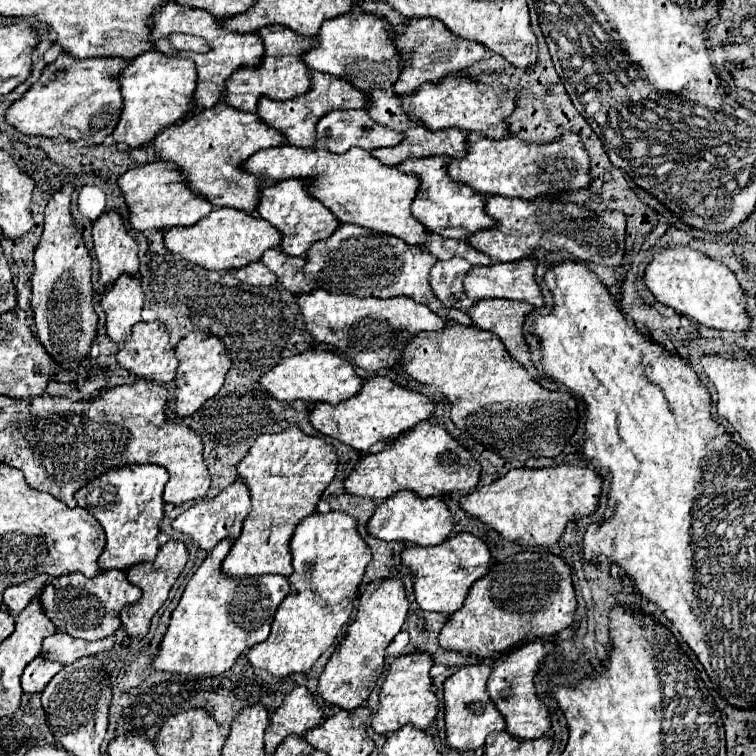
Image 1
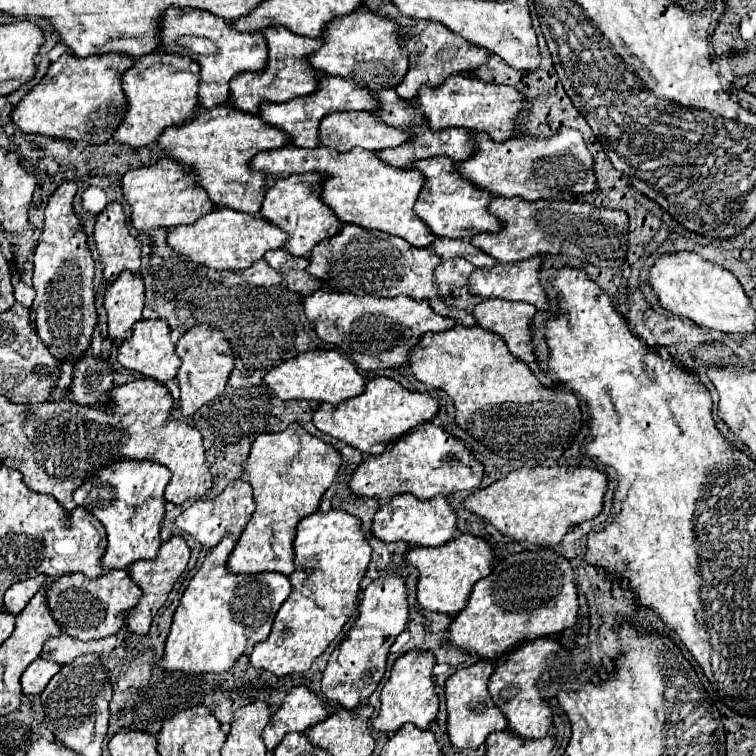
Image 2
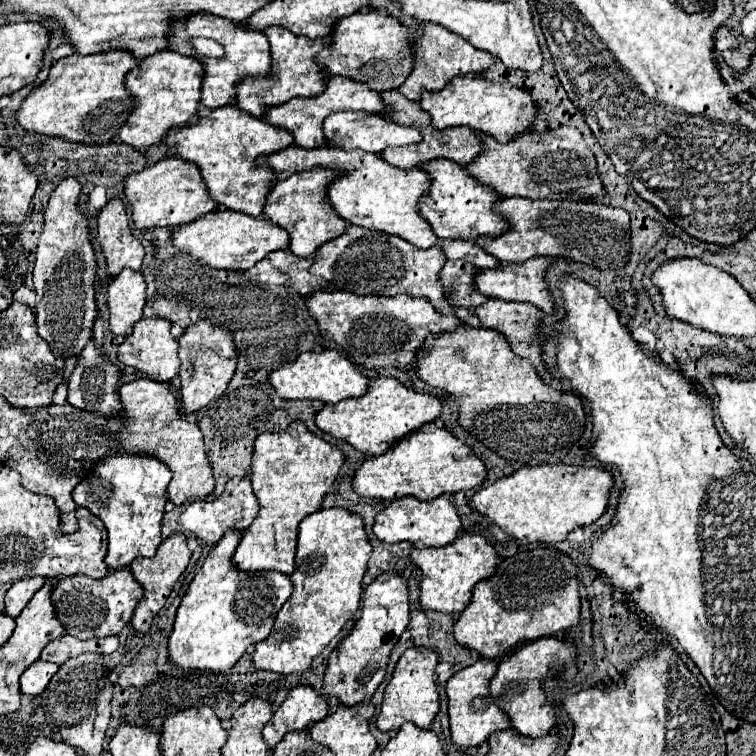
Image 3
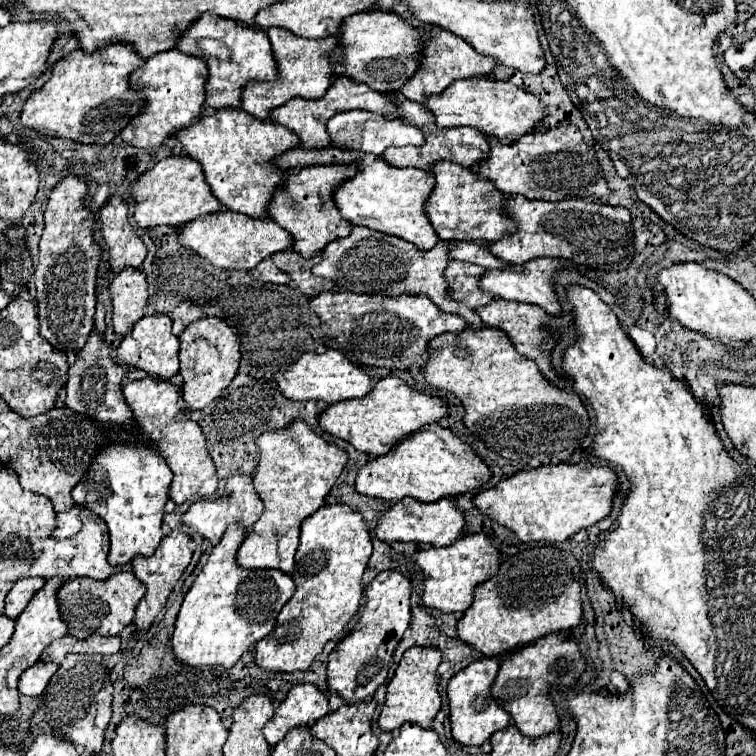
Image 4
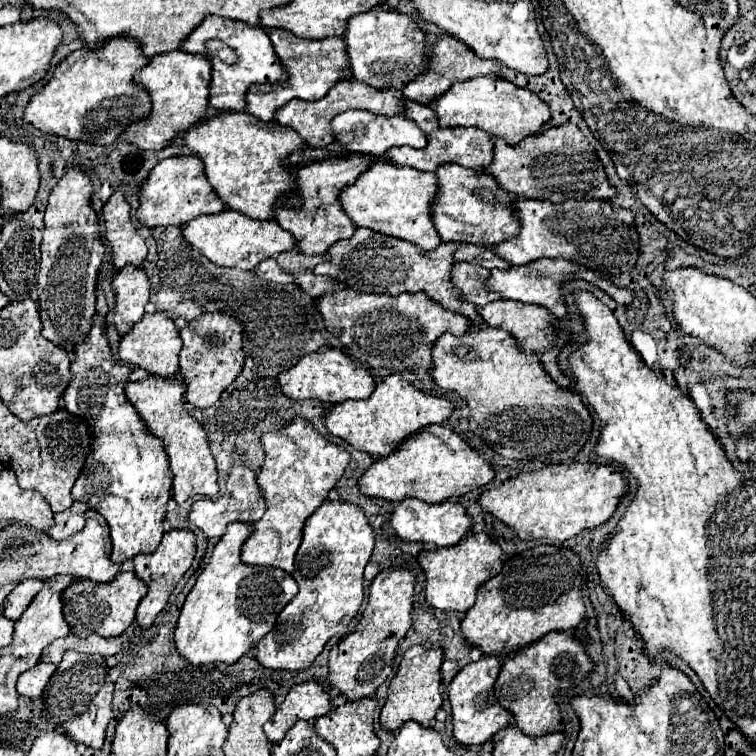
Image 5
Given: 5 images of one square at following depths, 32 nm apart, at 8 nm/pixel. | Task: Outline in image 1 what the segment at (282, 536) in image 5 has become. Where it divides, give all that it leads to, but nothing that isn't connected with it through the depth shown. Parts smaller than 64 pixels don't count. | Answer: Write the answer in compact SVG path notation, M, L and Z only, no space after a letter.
M298 426L280 434L262 434L252 444L248 456L238 464L240 478L252 494L252 512L248 514L240 538L226 556L222 570L226 576L292 574L290 540L300 520L316 512L322 492L338 470L338 454L324 438L308 436Z

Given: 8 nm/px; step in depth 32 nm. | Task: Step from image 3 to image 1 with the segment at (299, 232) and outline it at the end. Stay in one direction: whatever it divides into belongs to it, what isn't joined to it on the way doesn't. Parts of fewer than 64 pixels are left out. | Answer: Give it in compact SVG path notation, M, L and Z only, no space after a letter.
M288 178L288 180L276 182L274 186L264 188L260 194L260 206L256 212L260 214L260 218L268 220L272 226L284 232L284 242L280 248L288 256L304 256L314 242L332 236L332 232L336 232L336 228L340 226L336 216L332 216L330 208L324 208L320 200L316 200L312 194L306 192L304 182L300 178Z

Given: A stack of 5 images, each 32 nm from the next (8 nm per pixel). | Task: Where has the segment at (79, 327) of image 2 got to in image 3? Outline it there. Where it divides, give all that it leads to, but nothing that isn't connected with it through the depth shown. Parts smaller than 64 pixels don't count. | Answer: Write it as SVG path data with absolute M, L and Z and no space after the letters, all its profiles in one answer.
M64 178L50 194L48 208L44 212L44 232L38 240L38 254L34 266L36 288L36 322L38 334L52 346L56 356L78 358L86 342L92 338L92 326L96 320L94 278L96 256L90 242L90 216L78 210L78 196L82 184L76 178Z

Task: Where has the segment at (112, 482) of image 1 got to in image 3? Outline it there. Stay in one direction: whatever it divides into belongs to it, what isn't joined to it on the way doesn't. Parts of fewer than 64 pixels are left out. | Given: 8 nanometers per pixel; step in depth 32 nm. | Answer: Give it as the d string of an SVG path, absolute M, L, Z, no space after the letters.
M110 452L90 476L84 478L72 492L78 506L96 514L108 530L108 554L106 564L114 570L128 566L134 558L152 558L162 542L162 516L166 504L166 488L172 480L172 472L162 460L146 454Z

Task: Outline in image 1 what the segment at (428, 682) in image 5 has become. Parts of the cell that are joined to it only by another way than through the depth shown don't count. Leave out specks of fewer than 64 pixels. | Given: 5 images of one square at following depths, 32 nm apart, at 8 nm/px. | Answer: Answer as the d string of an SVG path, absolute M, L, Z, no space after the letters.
M426 652L404 654L392 662L380 690L380 710L372 718L372 728L378 734L394 732L406 724L414 724L420 730L426 730L430 726L430 722L438 714L438 698L432 692L432 678L430 678L432 664L434 662Z

